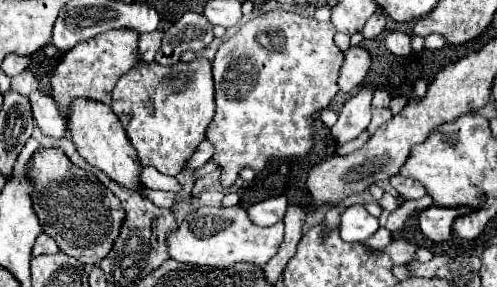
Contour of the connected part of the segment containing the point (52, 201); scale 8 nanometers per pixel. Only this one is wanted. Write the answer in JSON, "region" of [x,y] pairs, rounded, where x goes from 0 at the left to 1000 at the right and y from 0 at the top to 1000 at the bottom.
{"region":[[[80,516],[56,571],[68,634],[68,739],[85,801],[105,822],[117,864],[161,920],[193,927],[229,857],[237,794],[249,774],[241,697],[205,648],[177,592],[157,585],[121,516]]]}

